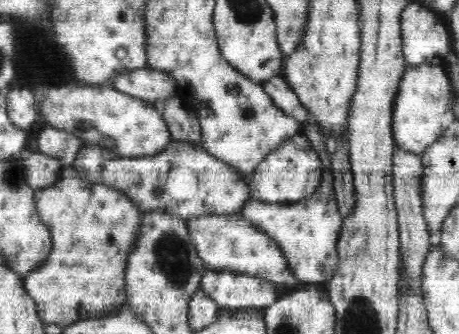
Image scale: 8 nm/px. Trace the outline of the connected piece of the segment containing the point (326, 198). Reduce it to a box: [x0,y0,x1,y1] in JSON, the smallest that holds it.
[240,169,343,283]

